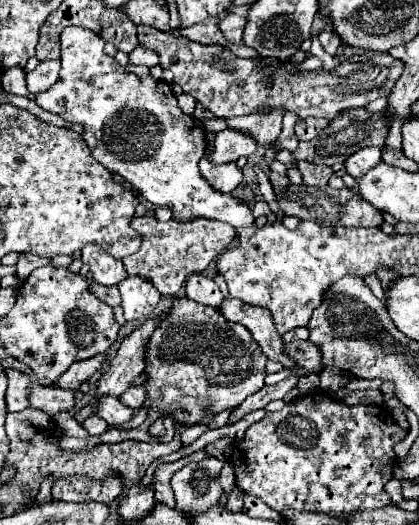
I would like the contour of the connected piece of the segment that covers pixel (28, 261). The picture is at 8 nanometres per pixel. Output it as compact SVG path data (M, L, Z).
M18 255L18 263L16 263L16 275L20 277L20 279L26 279L36 267L42 267L42 265L46 265L50 259L46 259L46 257L36 257L36 255Z

